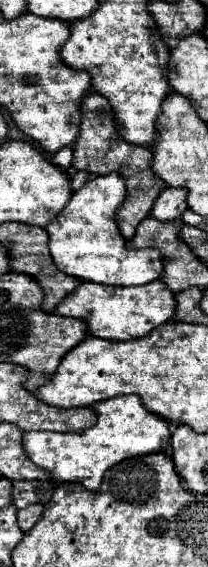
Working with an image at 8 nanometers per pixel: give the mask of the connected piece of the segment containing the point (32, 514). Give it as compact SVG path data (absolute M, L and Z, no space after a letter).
M32 504L24 510L18 510L18 526L22 528L22 532L28 532L38 522L38 518L42 516L42 510L44 510L42 504Z

